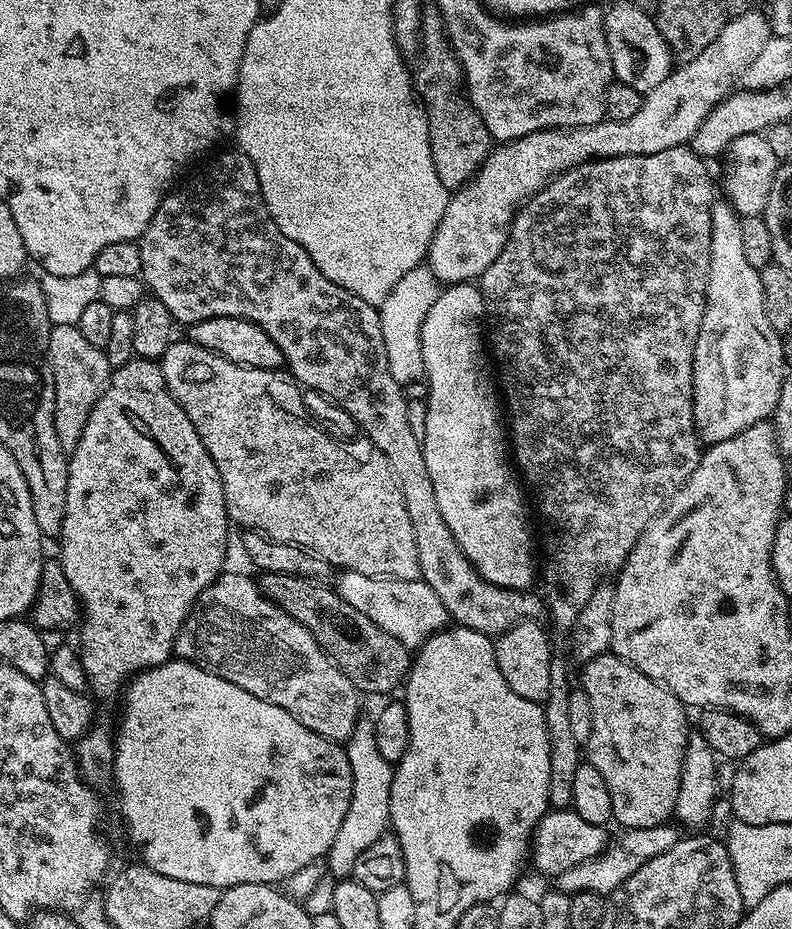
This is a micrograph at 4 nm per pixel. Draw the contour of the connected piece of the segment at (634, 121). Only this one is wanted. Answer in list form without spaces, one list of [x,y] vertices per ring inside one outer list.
[[[763,11],[743,12],[722,26],[722,34],[718,34],[698,58],[683,61],[660,85],[654,86],[654,90],[643,93],[644,101],[634,118],[605,118],[592,126],[551,128],[497,143],[476,175],[449,195],[446,210],[428,246],[428,271],[444,286],[479,281],[490,262],[502,254],[502,246],[508,241],[508,229],[520,205],[539,192],[552,177],[588,160],[603,160],[606,156],[645,156],[687,145],[710,110],[739,85],[742,73],[754,58],[758,58],[772,35]]]

